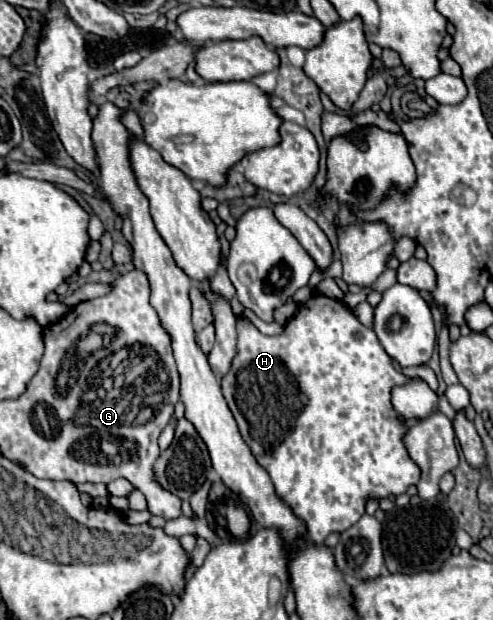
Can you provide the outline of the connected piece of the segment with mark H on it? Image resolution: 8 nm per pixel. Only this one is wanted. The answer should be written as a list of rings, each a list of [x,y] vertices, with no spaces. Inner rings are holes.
[[[313,294],[313,298],[309,298],[305,304],[299,306],[299,312],[285,324],[285,330],[281,336],[265,336],[261,334],[253,324],[249,322],[243,322],[239,320],[237,322],[237,332],[239,332],[239,342],[237,342],[237,356],[233,358],[233,364],[231,364],[231,372],[221,378],[221,388],[223,388],[223,394],[225,394],[225,400],[239,424],[239,430],[241,430],[241,436],[243,440],[249,444],[253,456],[257,458],[257,462],[269,472],[271,480],[273,480],[273,486],[275,486],[275,492],[293,508],[293,512],[307,524],[307,534],[311,536],[311,540],[315,540],[317,544],[321,544],[331,532],[343,532],[347,530],[349,526],[353,526],[363,514],[365,514],[365,500],[367,498],[387,498],[389,494],[393,496],[399,496],[403,492],[407,492],[409,486],[417,484],[419,482],[419,468],[417,464],[409,458],[401,438],[407,430],[407,426],[401,424],[401,416],[395,414],[393,406],[391,406],[391,388],[397,386],[397,384],[405,384],[409,382],[409,378],[399,372],[395,366],[393,366],[393,360],[385,354],[385,350],[381,348],[375,332],[367,326],[363,326],[355,314],[339,300],[333,300],[333,298],[327,298],[323,294]],[[359,332],[361,334],[361,340],[355,340],[353,334]]]

